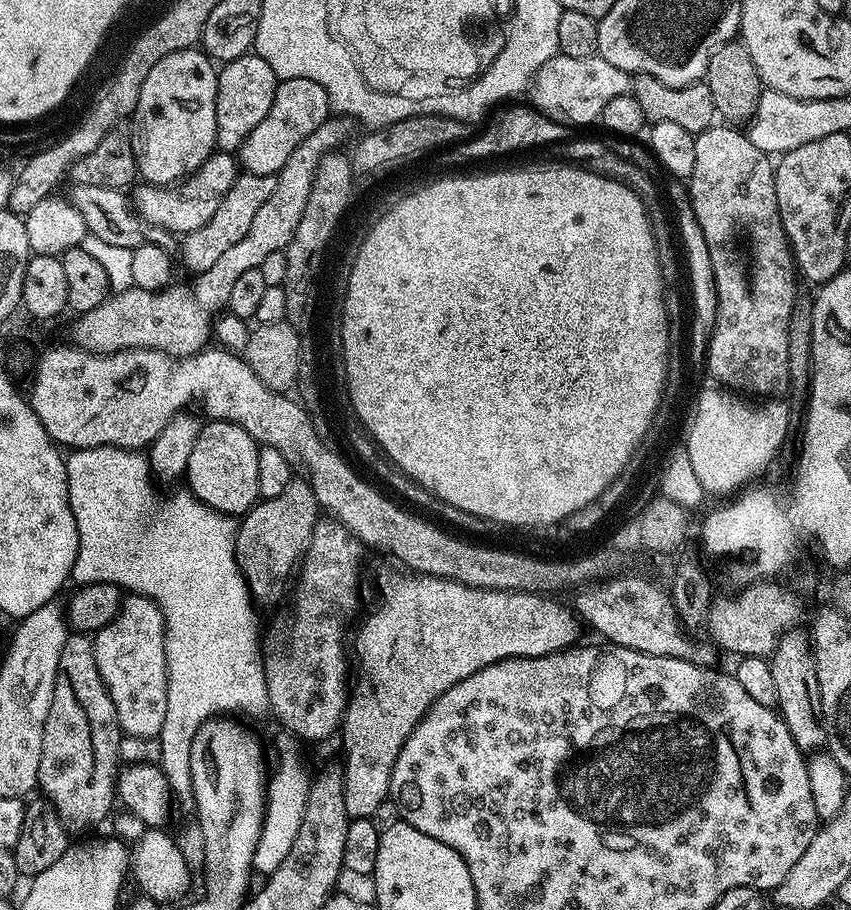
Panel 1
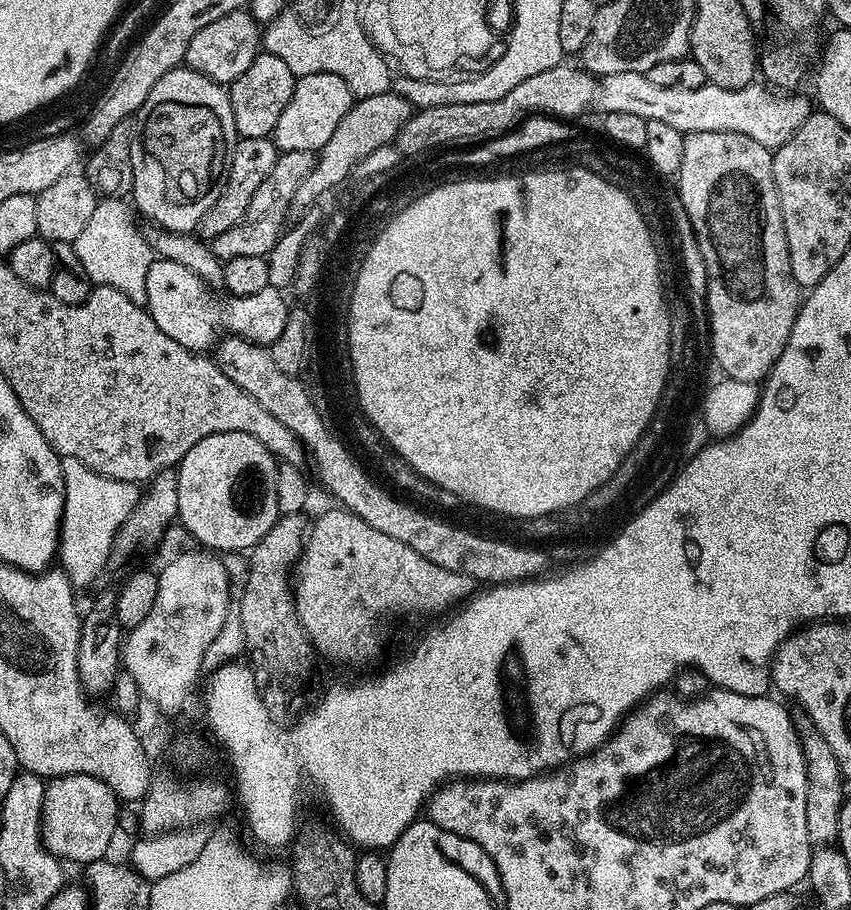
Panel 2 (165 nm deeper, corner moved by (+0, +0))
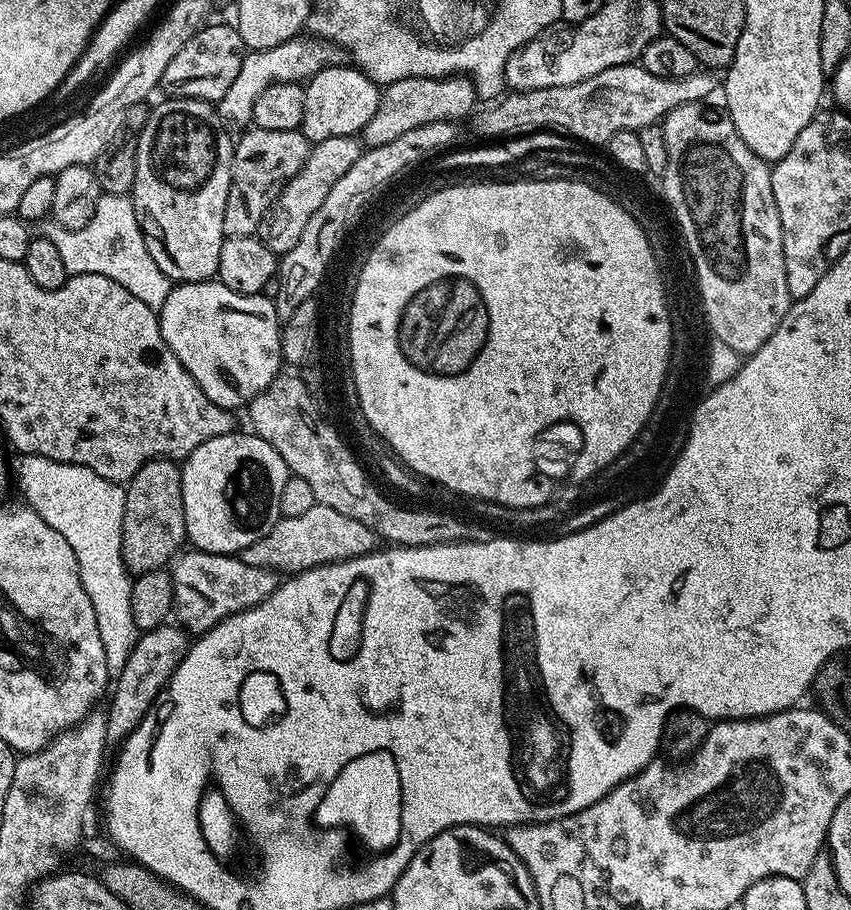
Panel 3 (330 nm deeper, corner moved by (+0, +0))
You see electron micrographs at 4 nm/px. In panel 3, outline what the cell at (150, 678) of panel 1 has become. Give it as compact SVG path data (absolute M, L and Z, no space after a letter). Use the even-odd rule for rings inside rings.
M199 550L185 551L171 565L170 571L174 582L172 607L175 619L192 634L208 632L228 616L253 608L255 604L274 594L274 590L282 582L281 577L270 568L246 566L246 562L235 555L216 556L213 552Z

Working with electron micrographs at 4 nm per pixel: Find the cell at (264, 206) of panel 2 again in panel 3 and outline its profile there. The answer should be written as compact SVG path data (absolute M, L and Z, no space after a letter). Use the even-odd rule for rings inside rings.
M356 136L326 138L309 147L302 170L298 170L298 174L294 174L294 178L284 184L283 190L278 198L274 198L270 210L266 210L256 231L256 235L269 250L283 254L298 243L298 237L302 235L306 222L310 222L310 217L318 210L318 206L322 206L322 201L326 194L330 194L334 182L338 182L338 178L342 178L342 174L346 174L346 170L350 170L354 162L358 162L361 151L362 144Z

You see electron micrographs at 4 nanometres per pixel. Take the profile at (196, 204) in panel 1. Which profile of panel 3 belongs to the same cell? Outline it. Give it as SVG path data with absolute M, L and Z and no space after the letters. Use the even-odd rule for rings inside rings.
M249 127L235 141L232 149L230 194L226 194L226 210L222 214L225 236L254 236L266 210L278 198L284 184L302 170L308 157L310 142L299 128L294 130L262 130Z

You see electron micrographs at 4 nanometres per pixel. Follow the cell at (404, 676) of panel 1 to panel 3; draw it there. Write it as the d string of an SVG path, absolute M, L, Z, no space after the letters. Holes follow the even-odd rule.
M317 503L294 518L281 516L270 534L266 534L266 538L258 538L258 542L250 542L250 546L239 552L238 559L246 562L246 566L270 568L277 574L295 574L323 564L365 556L377 548L378 537L370 526L362 526L362 522L346 518L346 514L338 514L338 510L330 510L330 506Z

